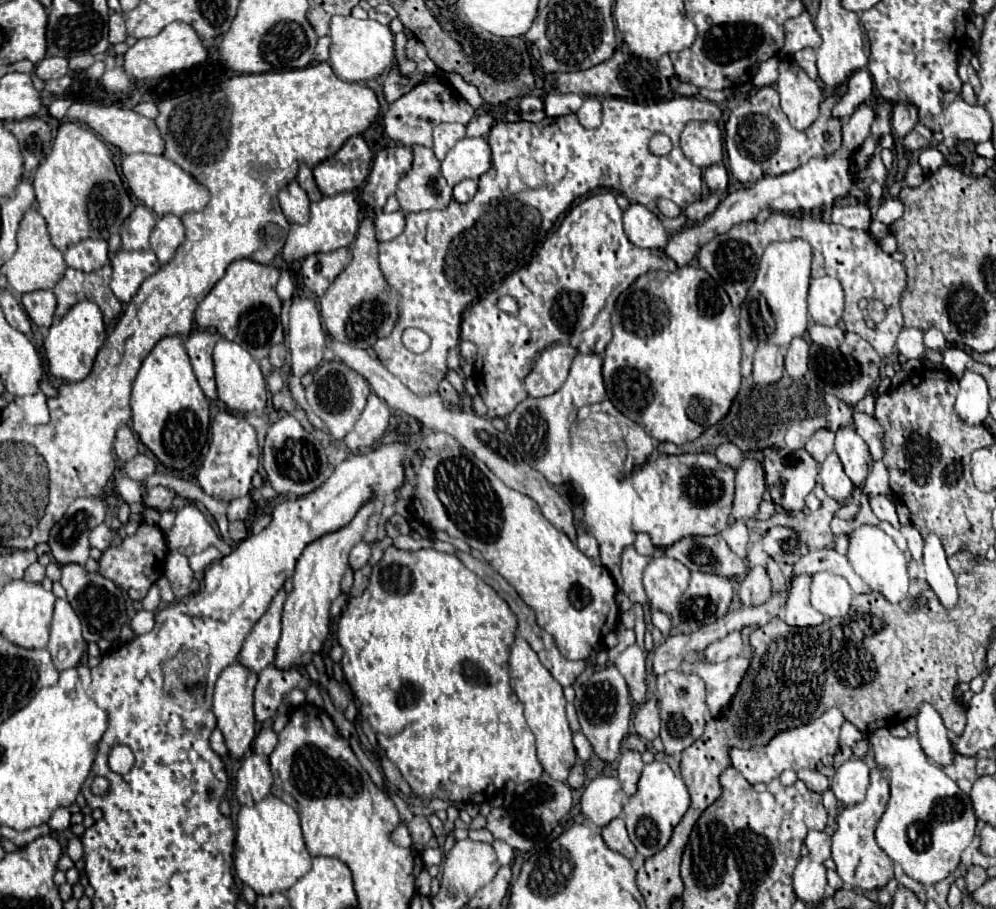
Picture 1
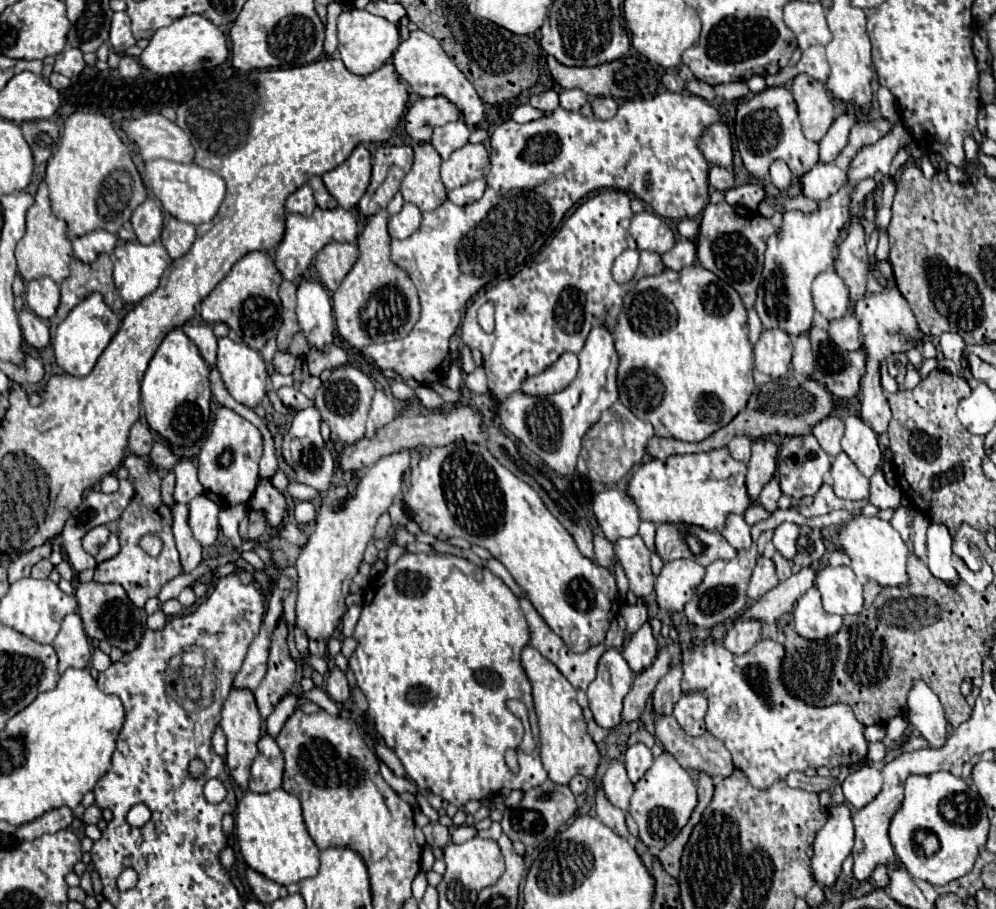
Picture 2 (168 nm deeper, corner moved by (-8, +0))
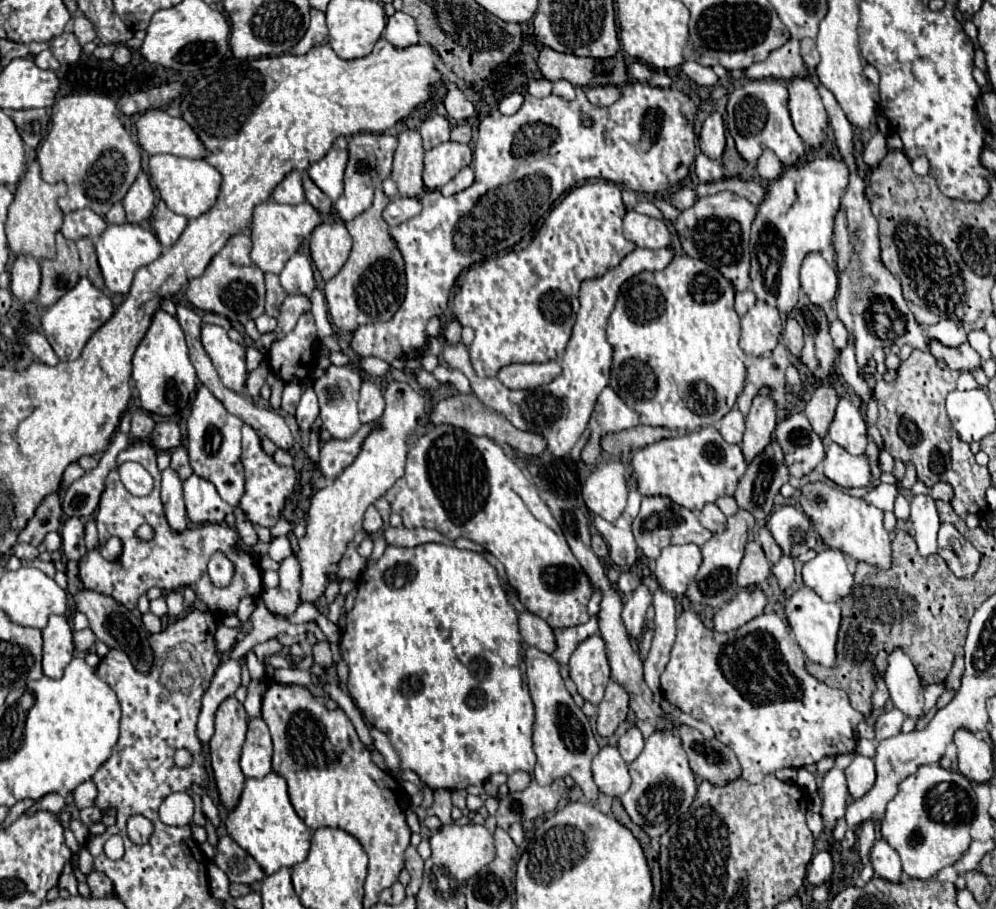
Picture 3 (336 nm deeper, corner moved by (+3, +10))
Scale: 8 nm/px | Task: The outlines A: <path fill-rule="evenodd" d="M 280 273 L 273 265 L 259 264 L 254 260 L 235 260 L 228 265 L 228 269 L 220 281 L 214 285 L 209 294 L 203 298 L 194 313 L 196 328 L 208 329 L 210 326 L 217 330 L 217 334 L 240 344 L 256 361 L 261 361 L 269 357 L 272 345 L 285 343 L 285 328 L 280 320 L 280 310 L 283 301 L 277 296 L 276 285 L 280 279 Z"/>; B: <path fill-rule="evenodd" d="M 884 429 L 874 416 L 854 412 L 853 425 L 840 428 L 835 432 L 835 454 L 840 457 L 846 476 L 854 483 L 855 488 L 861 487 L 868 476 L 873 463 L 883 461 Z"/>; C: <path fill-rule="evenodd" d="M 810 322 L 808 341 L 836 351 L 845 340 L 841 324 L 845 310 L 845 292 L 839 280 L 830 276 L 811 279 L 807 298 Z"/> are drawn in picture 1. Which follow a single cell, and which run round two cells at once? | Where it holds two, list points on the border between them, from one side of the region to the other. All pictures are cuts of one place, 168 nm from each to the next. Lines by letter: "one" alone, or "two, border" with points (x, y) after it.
A: one
B: two, border (853, 425), (852, 427), (855, 432), (867, 446), (873, 462)
C: two, border (812, 323), (817, 322), (828, 326), (840, 326)

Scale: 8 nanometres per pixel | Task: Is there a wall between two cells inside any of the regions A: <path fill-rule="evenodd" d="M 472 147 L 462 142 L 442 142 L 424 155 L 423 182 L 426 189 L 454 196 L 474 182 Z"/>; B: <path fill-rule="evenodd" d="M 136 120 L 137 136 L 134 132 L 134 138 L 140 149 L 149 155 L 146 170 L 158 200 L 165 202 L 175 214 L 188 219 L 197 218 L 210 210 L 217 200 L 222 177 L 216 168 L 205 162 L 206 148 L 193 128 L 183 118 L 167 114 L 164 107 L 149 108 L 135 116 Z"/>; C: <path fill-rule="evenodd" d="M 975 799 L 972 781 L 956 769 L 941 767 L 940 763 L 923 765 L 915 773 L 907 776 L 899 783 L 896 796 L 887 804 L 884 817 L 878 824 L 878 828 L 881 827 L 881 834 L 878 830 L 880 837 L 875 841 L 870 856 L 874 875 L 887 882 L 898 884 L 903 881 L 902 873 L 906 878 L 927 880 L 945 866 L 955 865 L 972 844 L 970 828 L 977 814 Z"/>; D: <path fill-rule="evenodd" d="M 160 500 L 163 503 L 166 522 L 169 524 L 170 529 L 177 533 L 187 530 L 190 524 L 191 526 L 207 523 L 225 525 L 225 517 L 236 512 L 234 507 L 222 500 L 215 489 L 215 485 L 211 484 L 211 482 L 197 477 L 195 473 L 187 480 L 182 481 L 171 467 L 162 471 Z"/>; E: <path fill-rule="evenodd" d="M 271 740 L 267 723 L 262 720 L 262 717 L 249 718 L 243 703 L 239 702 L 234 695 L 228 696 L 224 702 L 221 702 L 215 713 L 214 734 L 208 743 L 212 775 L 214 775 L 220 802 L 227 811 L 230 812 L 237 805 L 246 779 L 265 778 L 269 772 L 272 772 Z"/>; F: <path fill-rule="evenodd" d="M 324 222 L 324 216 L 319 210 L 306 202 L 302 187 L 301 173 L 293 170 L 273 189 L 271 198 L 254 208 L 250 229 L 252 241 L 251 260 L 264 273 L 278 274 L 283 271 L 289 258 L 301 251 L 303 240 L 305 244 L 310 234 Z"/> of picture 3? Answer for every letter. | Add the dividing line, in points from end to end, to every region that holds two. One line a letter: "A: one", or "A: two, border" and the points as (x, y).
A: two, border (470, 166), (463, 167), (439, 189)
B: two, border (149, 156), (154, 153), (172, 153), (174, 155), (203, 159)
C: two, border (879, 837), (883, 838), (898, 854), (902, 872)
D: two, border (182, 481), (181, 493), (189, 524)
E: two, border (249, 718), (239, 757), (240, 770), (246, 778)
F: two, border (271, 198), (281, 203), (292, 204), (305, 201)

